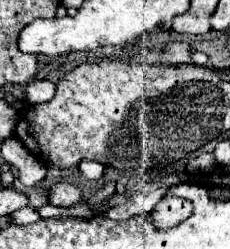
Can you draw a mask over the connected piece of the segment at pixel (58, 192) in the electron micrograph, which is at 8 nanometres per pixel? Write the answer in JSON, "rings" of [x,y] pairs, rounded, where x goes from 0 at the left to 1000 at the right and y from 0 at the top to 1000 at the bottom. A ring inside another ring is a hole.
{"rings":[[[243,735],[217,751],[217,783],[209,807],[226,823],[261,823],[261,831],[304,831],[330,823],[357,799],[357,767],[330,743],[304,735]]]}

